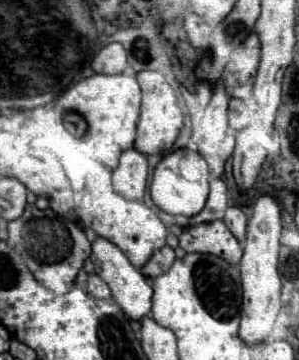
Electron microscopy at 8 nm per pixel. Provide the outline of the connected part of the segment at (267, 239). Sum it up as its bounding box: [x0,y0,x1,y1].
[239,195,281,343]

